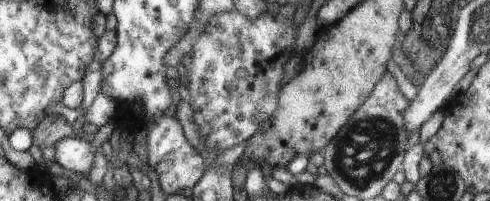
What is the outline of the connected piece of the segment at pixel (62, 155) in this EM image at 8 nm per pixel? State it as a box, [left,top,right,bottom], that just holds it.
[54,137,94,176]

